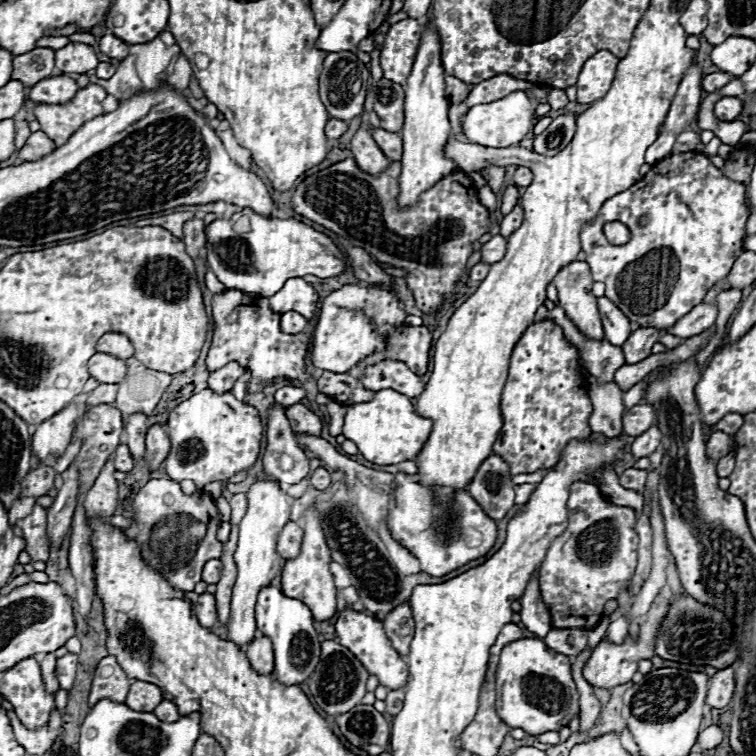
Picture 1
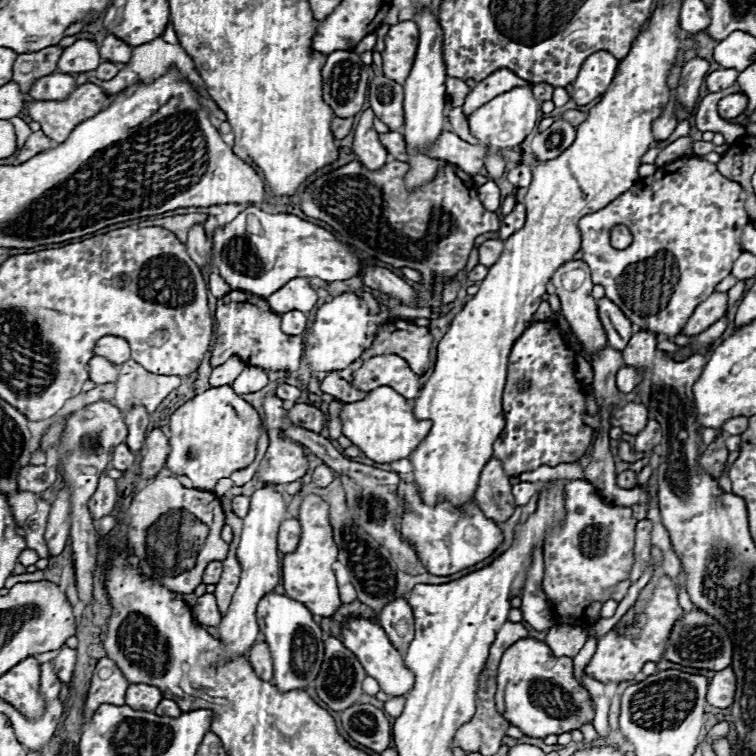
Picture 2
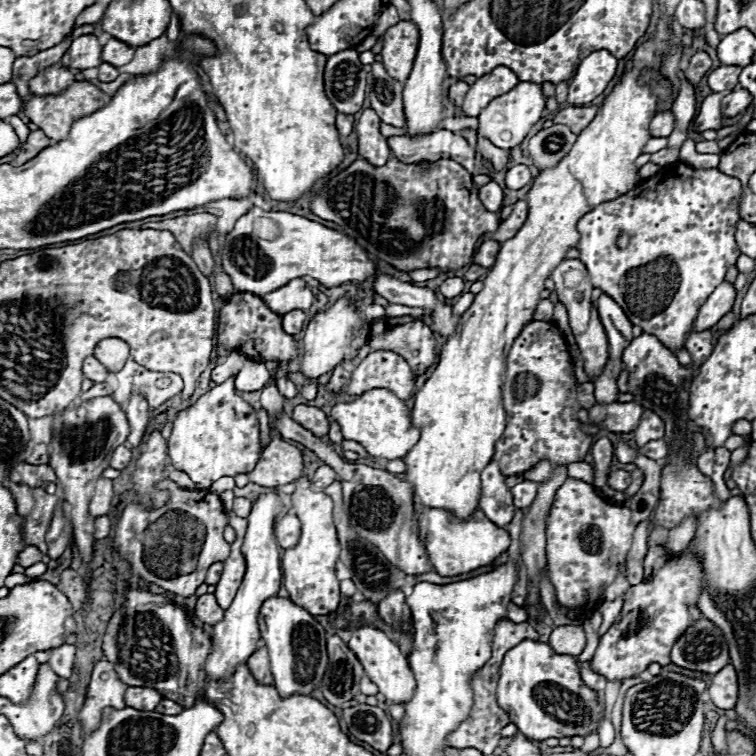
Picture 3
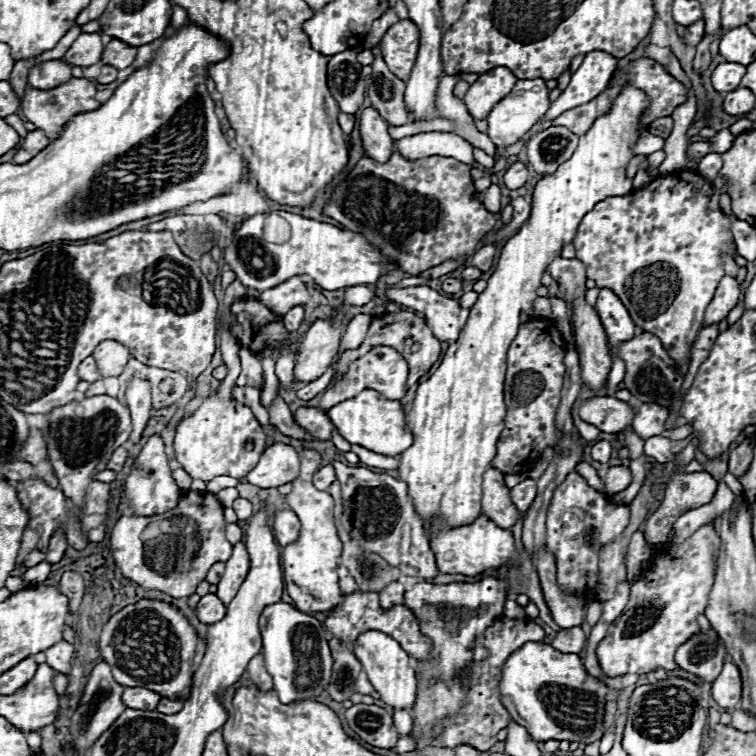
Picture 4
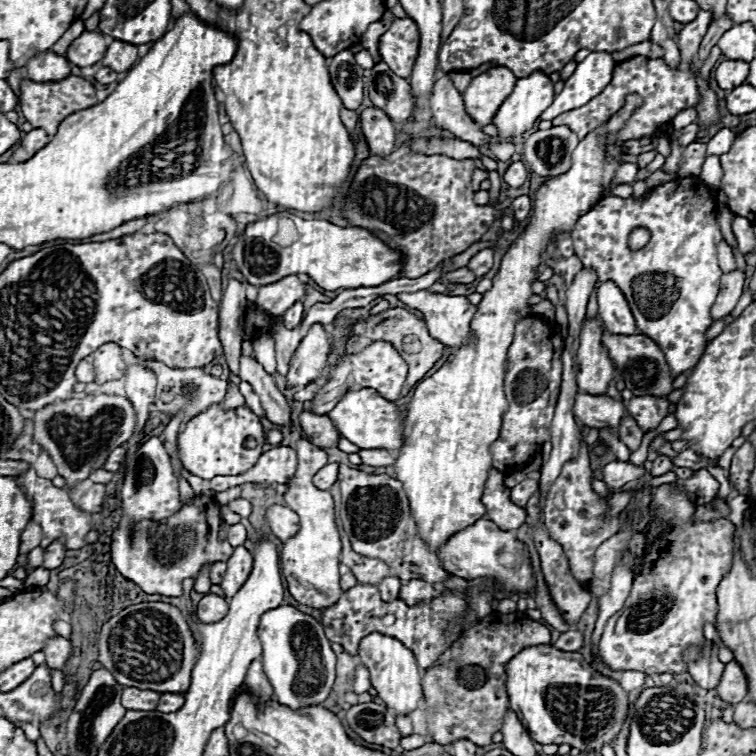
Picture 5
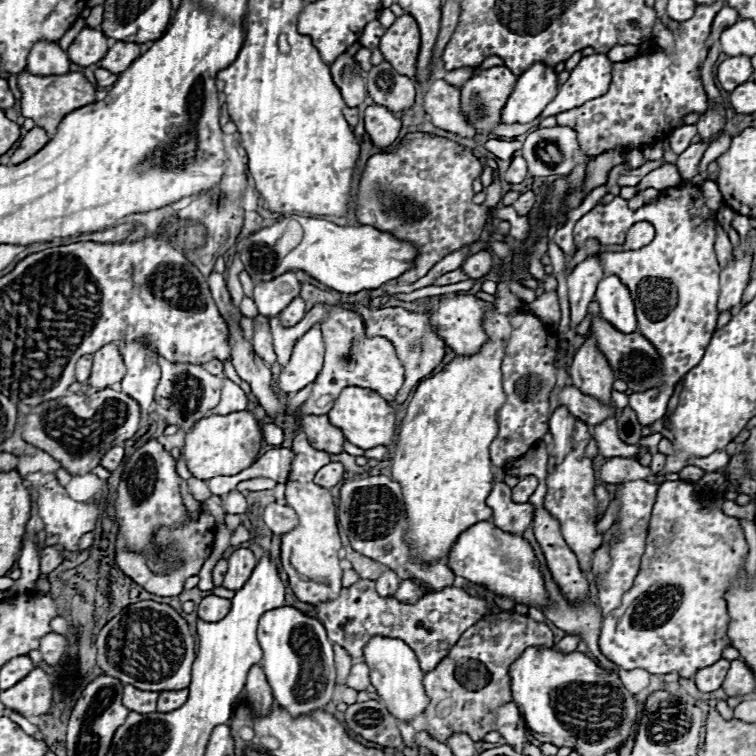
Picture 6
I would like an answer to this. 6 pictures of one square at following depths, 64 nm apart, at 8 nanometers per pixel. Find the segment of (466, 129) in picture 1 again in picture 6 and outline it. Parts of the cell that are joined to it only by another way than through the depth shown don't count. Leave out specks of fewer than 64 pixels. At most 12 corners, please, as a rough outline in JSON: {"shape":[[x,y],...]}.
{"shape":[[540,62],[518,78],[502,124],[536,120],[556,94],[554,68]]}

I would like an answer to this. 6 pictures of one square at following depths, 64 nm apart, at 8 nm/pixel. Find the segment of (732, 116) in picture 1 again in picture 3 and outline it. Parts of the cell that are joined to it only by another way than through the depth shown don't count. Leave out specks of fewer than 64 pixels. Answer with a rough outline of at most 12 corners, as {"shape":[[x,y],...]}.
{"shape":[[748,90],[722,98],[726,118],[742,114],[752,102]]}

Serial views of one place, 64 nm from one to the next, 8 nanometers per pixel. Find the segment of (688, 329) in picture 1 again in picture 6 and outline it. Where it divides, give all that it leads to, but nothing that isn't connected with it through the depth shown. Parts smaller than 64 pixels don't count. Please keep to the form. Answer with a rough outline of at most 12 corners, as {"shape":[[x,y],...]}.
{"shape":[[752,254],[732,260],[720,274],[718,312],[742,300]]}

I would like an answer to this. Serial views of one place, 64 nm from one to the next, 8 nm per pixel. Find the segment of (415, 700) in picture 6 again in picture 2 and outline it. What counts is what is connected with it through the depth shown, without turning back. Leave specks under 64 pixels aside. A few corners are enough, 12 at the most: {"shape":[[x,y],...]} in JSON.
{"shape":[[348,616],[342,644],[388,696],[412,688],[414,674],[380,624]]}

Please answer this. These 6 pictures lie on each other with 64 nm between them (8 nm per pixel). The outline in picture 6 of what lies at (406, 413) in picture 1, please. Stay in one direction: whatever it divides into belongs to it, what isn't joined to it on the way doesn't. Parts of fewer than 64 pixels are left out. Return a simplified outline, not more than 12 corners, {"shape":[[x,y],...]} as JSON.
{"shape":[[344,388],[328,418],[362,450],[390,446],[394,408],[370,388]]}

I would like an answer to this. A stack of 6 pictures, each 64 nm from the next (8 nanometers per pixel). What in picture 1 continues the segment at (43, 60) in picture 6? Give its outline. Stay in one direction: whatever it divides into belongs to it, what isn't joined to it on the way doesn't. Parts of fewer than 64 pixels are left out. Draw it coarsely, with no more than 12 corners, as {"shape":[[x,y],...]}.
{"shape":[[50,76],[32,86],[36,104],[68,104],[78,90],[68,76]]}

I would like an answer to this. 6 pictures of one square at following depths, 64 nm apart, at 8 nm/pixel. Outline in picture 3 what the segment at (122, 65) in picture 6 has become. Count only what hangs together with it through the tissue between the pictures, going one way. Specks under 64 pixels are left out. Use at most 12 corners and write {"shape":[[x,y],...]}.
{"shape":[[116,38],[102,48],[102,62],[128,64],[134,48]]}

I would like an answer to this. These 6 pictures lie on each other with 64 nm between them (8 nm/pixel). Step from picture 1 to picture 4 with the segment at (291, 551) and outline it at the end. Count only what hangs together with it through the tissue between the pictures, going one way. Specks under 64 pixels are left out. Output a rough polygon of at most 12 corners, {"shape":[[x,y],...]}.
{"shape":[[292,510],[274,512],[272,530],[280,546],[296,542],[300,522]]}

